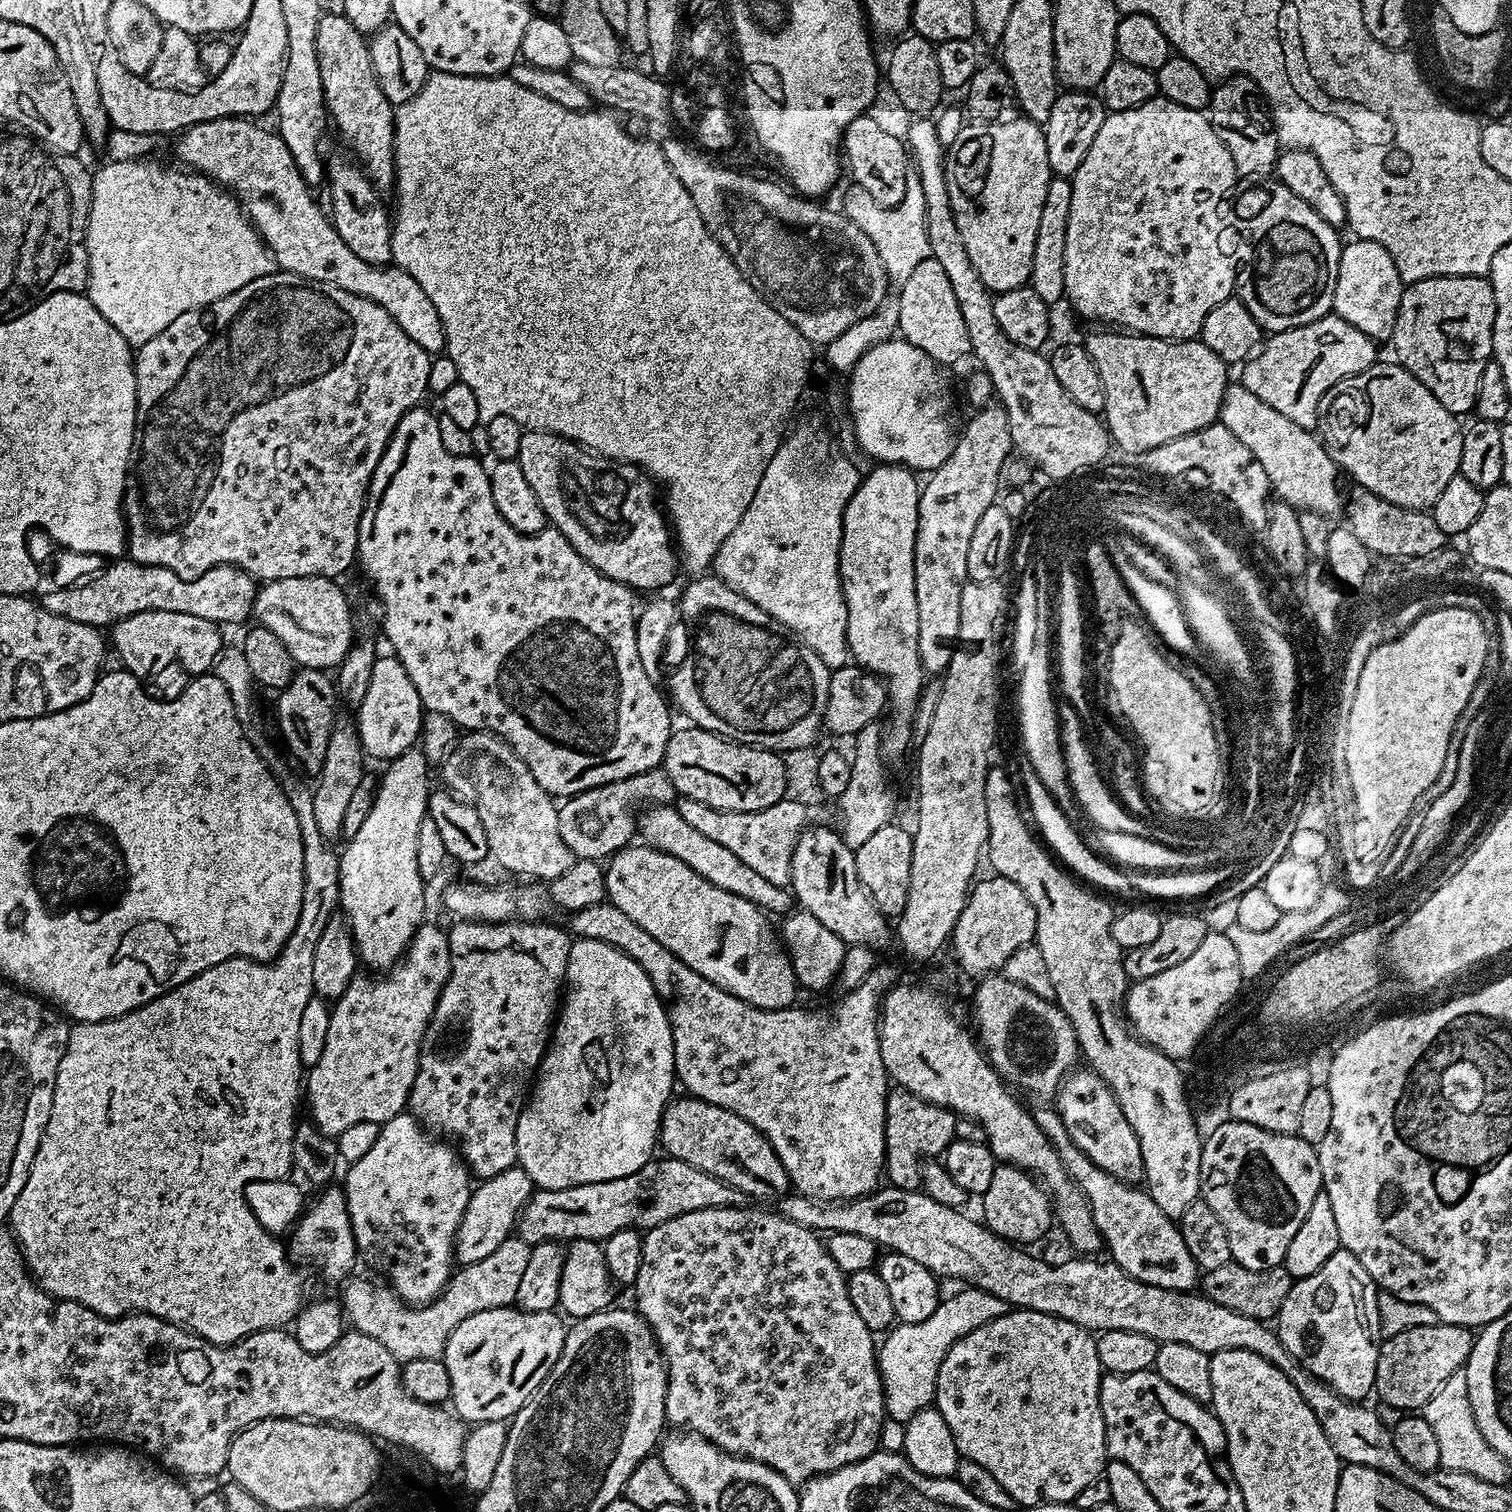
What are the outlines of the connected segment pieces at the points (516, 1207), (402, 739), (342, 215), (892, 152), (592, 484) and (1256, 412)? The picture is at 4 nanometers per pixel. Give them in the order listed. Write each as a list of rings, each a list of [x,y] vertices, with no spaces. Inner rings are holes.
[[[519,1166],[502,1170],[502,1174],[494,1174],[494,1178],[489,1180],[480,1180],[473,1187],[472,1197],[468,1200],[462,1222],[456,1231],[455,1263],[463,1266],[482,1262],[482,1258],[490,1258],[490,1254],[494,1254],[494,1250],[498,1250],[498,1246],[502,1246],[502,1242],[506,1242],[513,1235],[520,1212],[533,1191],[532,1179]]]
[[[381,655],[374,662],[370,686],[366,686],[366,698],[362,698],[358,705],[360,744],[369,757],[377,756],[383,762],[395,760],[421,739],[421,724],[426,715],[418,690],[414,682],[410,682],[410,674],[406,674],[402,662],[395,655],[387,655]]]
[[[336,156],[332,161],[329,159],[326,164],[326,189],[328,188],[329,194],[332,195],[331,222],[336,227],[336,233],[342,238],[342,242],[346,242],[346,246],[350,246],[350,250],[354,250],[354,254],[358,254],[362,262],[370,262],[377,266],[391,265],[392,225],[389,209],[388,212],[384,209],[379,196],[381,193],[368,173],[359,163],[349,160]]]
[[[861,114],[857,120],[851,120],[844,128],[842,137],[842,156],[846,168],[852,171],[855,187],[866,190],[874,202],[884,208],[896,208],[905,203],[910,180],[910,156],[906,144],[888,128],[883,128],[872,114]]]
[[[525,431],[518,457],[522,474],[530,482],[530,490],[538,494],[538,502],[548,515],[549,525],[557,528],[574,546],[574,550],[603,576],[627,584],[633,590],[664,588],[678,572],[678,552],[670,535],[665,513],[656,505],[653,477],[634,464],[609,460],[564,436],[552,432]]]
[[[1239,382],[1229,383],[1222,393],[1222,399],[1218,405],[1218,420],[1246,446],[1253,459],[1262,466],[1266,472],[1271,491],[1277,492],[1279,499],[1289,508],[1303,510],[1305,512],[1317,512],[1327,518],[1332,518],[1336,511],[1342,508],[1342,488],[1336,485],[1338,469],[1330,454],[1324,449],[1323,443],[1309,429],[1300,428],[1290,418],[1278,414],[1266,402],[1262,402],[1254,394],[1250,394]]]

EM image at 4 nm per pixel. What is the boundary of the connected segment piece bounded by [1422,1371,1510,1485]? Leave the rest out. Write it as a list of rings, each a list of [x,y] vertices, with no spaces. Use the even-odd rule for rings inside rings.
[[[1463,1371],[1454,1373],[1432,1395],[1430,1402],[1424,1405],[1422,1414],[1426,1418],[1426,1422],[1430,1422],[1434,1435],[1438,1437],[1440,1463],[1445,1469],[1462,1471],[1474,1475],[1475,1478],[1480,1478],[1484,1482],[1503,1485],[1509,1483],[1509,1461],[1504,1460],[1502,1454],[1498,1454],[1498,1450],[1494,1450],[1494,1446],[1490,1446],[1490,1442],[1486,1442],[1486,1438],[1482,1436],[1482,1430],[1478,1430],[1468,1397],[1468,1383]]]

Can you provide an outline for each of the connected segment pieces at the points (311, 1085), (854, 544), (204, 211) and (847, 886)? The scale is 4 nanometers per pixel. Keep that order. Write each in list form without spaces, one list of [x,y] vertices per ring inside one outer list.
[[[426,922],[389,980],[379,984],[363,974],[353,977],[346,992],[331,1005],[322,1058],[306,1072],[308,1112],[317,1132],[335,1138],[358,1122],[381,1125],[405,1111],[420,1065],[420,1043],[449,974],[447,931]]]
[[[876,466],[868,477],[865,475],[845,507],[844,536],[840,546],[840,579],[844,602],[848,606],[848,651],[859,667],[886,678],[886,696],[891,707],[892,704],[896,707],[896,720],[900,724],[908,724],[916,712],[917,701],[926,683],[918,650],[916,575],[912,569],[921,485],[916,484],[912,476],[915,475],[903,466]]]
[[[116,160],[105,168],[100,168],[92,176],[92,209],[88,215],[88,286],[86,295],[92,301],[92,305],[126,338],[129,345],[139,346],[150,342],[154,334],[162,334],[178,314],[194,312],[212,304],[218,298],[226,294],[234,294],[246,282],[254,282],[254,278],[262,278],[266,274],[277,271],[278,265],[272,259],[272,251],[268,249],[264,239],[260,237],[252,221],[248,219],[248,213],[244,211],[239,200],[232,195],[227,188],[221,188],[214,180],[195,171],[185,170],[183,167],[167,168],[164,164],[155,164],[152,160]]]
[[[809,827],[800,836],[796,844],[796,853],[792,856],[792,883],[791,891],[803,911],[809,912],[827,930],[832,930],[838,938],[844,940],[845,944],[870,947],[875,950],[882,950],[890,940],[890,920],[876,908],[876,904],[868,896],[868,891],[862,886],[856,869],[856,854],[848,848],[841,833],[828,828]]]

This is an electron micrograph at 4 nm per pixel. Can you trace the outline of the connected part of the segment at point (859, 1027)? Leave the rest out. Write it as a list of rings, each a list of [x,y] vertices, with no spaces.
[[[601,902],[590,908],[583,908],[577,911],[571,918],[571,931],[577,937],[585,940],[601,940],[603,944],[612,944],[620,952],[625,952],[632,960],[642,966],[642,970],[652,980],[654,990],[663,999],[665,1009],[668,1014],[668,1021],[672,1027],[672,1041],[674,1042],[674,1066],[679,1083],[684,1083],[689,1088],[691,1095],[699,1100],[714,1106],[724,1107],[734,1114],[740,1115],[748,1123],[752,1123],[769,1140],[781,1160],[785,1172],[791,1180],[791,1187],[799,1195],[809,1196],[812,1200],[821,1202],[843,1202],[846,1200],[856,1200],[859,1196],[867,1196],[868,1193],[876,1191],[882,1180],[884,1172],[884,1111],[886,1110],[886,1098],[890,1087],[890,1077],[888,1070],[882,1060],[882,1050],[880,1049],[880,1021],[882,1019],[882,1001],[886,993],[897,983],[896,972],[892,968],[877,966],[856,989],[849,991],[846,1000],[837,1008],[836,1016],[819,1016],[816,1012],[803,1012],[800,1006],[790,1008],[779,1008],[773,1012],[767,1012],[765,1008],[755,1008],[752,1004],[740,1000],[736,996],[731,996],[726,990],[716,988],[714,982],[702,978],[682,958],[678,958],[666,946],[658,942],[658,938],[650,938],[638,922],[630,922],[622,910],[618,910],[610,902]]]

